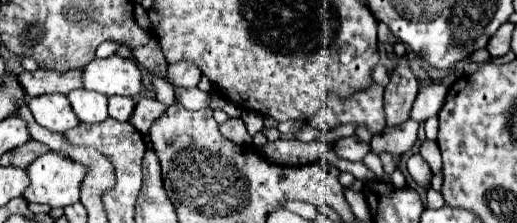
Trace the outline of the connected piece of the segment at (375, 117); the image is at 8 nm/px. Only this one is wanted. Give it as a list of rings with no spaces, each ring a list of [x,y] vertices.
[[[374,82],[345,97],[337,93],[327,93],[325,107],[319,109],[307,123],[323,133],[345,123],[353,123],[355,127],[365,125],[371,135],[377,135],[385,129],[383,96],[384,87]]]

